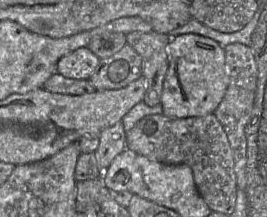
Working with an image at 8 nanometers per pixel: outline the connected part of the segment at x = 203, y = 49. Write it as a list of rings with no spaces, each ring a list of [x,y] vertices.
[[[183,34],[170,40],[166,48],[168,70],[163,81],[160,105],[162,114],[170,118],[201,117],[213,114],[222,101],[229,84],[224,47],[197,34]]]

